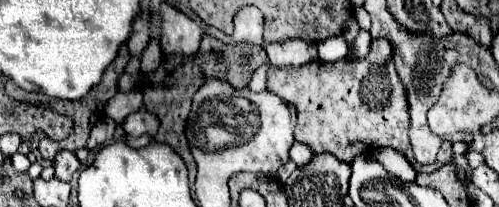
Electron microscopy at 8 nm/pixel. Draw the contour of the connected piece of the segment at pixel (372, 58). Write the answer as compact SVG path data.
M386 37L372 39L370 53L364 59L322 63L312 61L298 69L268 69L268 91L294 105L298 111L296 141L308 143L314 153L330 151L340 161L352 163L352 157L378 147L394 147L412 163L416 171L432 173L434 169L452 161L452 145L440 147L432 165L420 165L412 157L408 141L408 99L404 83L396 73L392 61L392 43Z

